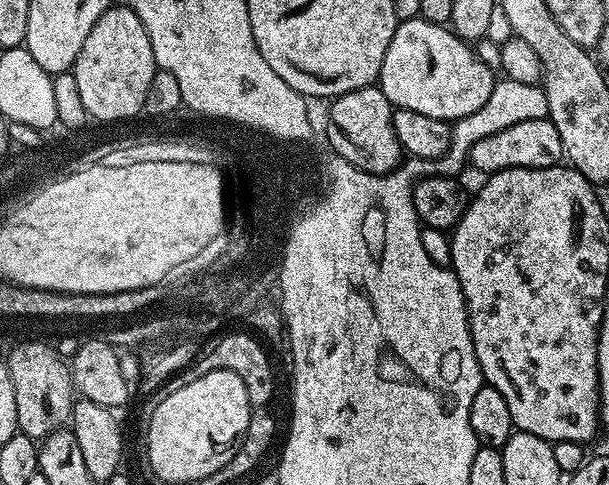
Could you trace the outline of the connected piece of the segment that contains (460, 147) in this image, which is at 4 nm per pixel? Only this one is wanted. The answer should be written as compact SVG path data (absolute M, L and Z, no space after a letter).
M507 78L497 81L491 90L490 98L474 113L462 117L455 121L451 127L451 143L447 153L437 159L431 165L433 175L442 175L449 178L458 176L458 172L466 166L467 158L471 149L478 141L490 137L512 125L522 123L532 119L542 119L547 117L549 103L546 101L546 94L541 85L514 82Z

